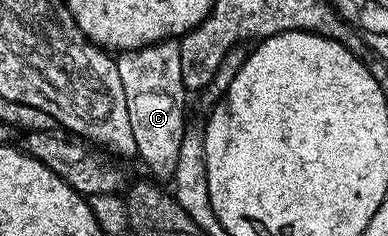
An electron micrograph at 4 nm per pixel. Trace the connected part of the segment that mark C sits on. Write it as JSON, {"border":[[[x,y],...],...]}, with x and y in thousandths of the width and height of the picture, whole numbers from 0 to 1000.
{"border":[[[454,161],[410,169],[405,186],[374,203],[312,220],[296,242],[296,263],[325,381],[325,466],[335,466],[335,551],[345,551],[358,674],[371,674],[405,767],[441,767],[474,597],[474,453],[485,441],[487,407],[469,347],[464,174]]]}

